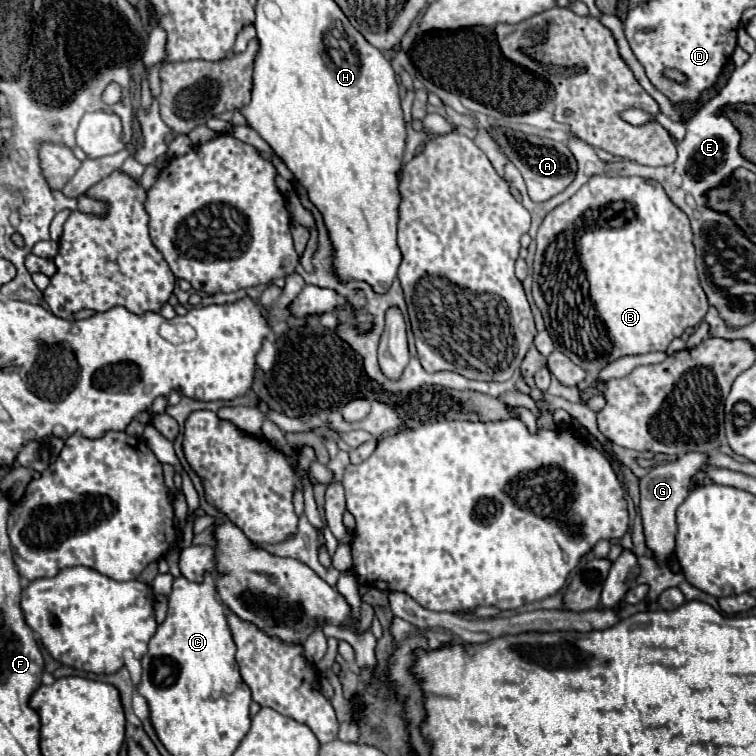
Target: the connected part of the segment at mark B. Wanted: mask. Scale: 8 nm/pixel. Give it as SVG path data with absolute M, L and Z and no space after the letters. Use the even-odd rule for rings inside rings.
M592 176L568 202L560 204L558 208L546 214L546 218L538 228L536 242L538 242L538 248L534 256L534 284L532 284L532 296L536 300L536 306L544 316L544 324L550 332L554 348L592 376L596 376L602 368L606 368L608 364L616 362L622 356L666 350L674 338L682 336L686 328L700 324L708 312L708 300L700 286L698 272L694 266L694 246L692 246L692 230L690 230L688 216L668 198L668 194L664 194L664 188L656 180L646 180L638 176L632 176L632 178Z

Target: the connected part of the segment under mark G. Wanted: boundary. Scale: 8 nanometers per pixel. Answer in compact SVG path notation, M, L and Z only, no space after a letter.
M684 454L676 462L654 466L644 478L640 478L640 516L644 524L646 546L656 558L656 562L664 564L674 554L674 538L676 538L676 508L688 496L688 486L692 476L706 464L704 454Z

